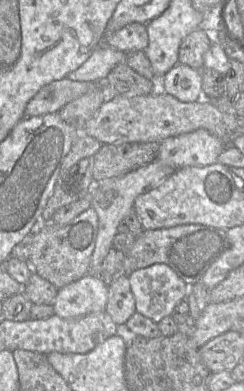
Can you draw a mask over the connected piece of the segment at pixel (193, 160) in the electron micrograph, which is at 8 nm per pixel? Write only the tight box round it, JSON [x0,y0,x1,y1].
[158,129,226,170]

